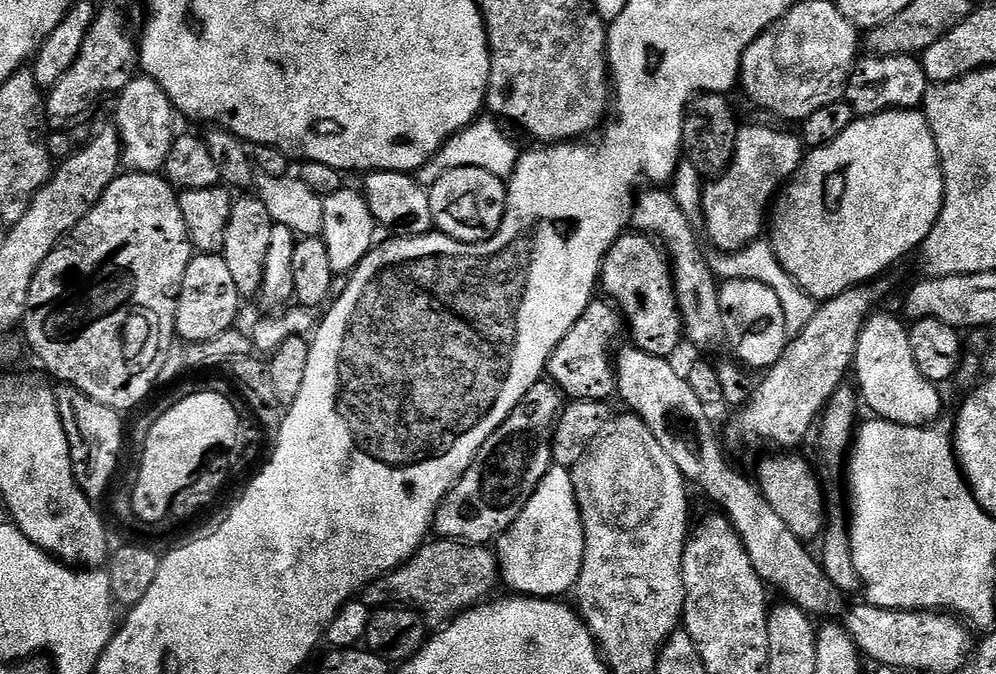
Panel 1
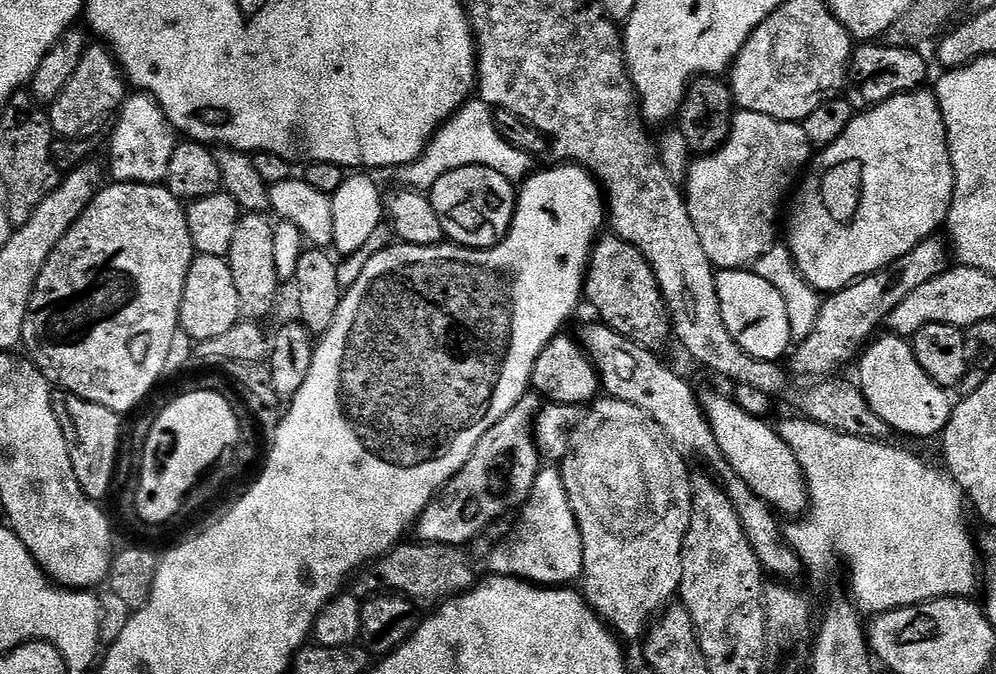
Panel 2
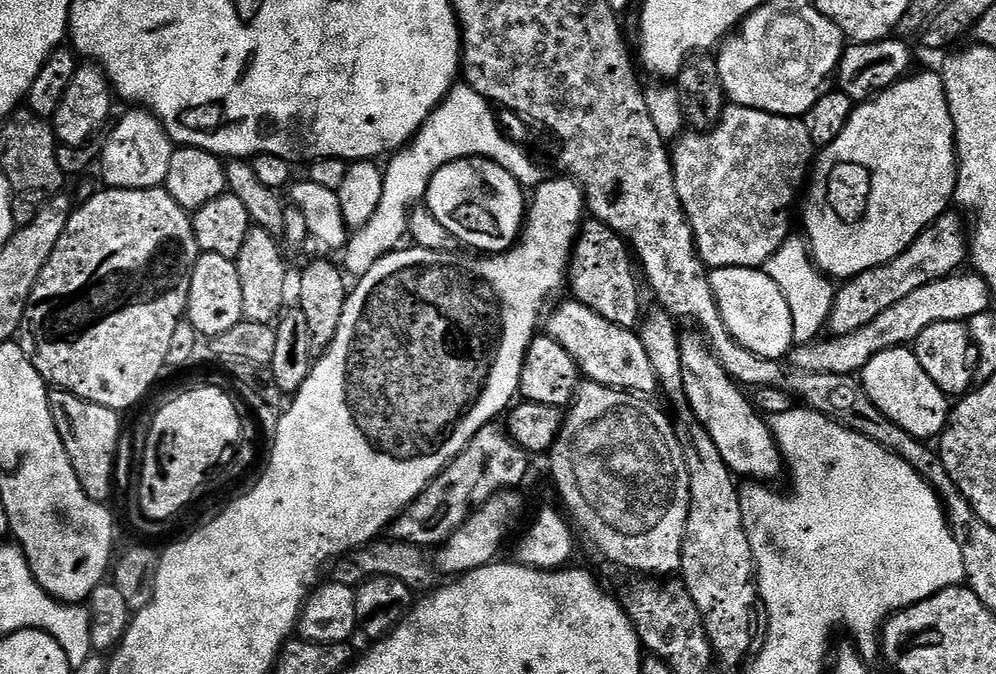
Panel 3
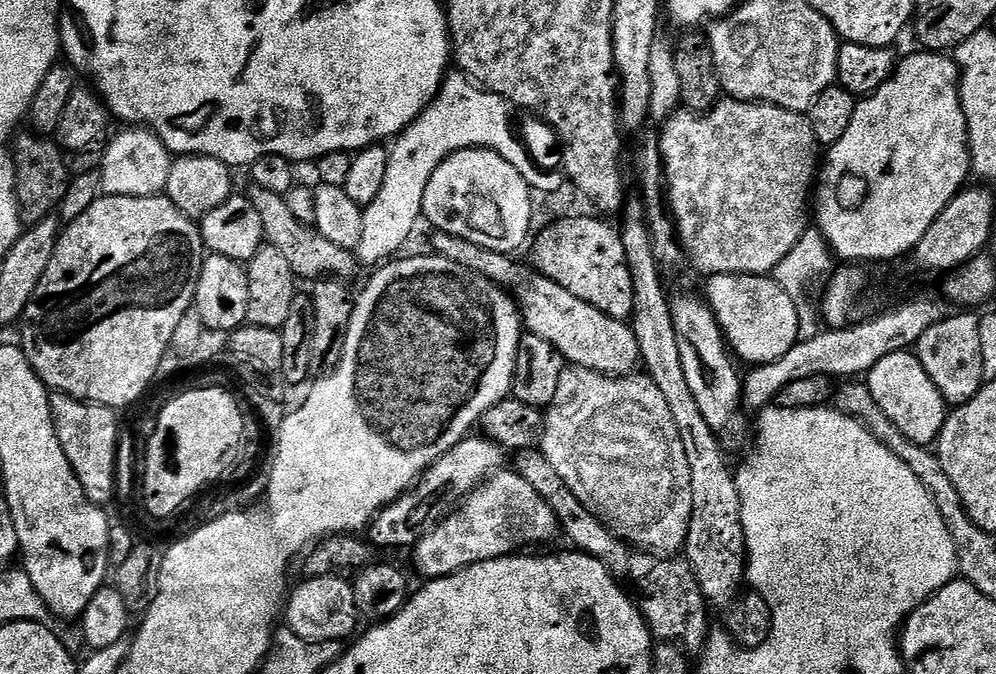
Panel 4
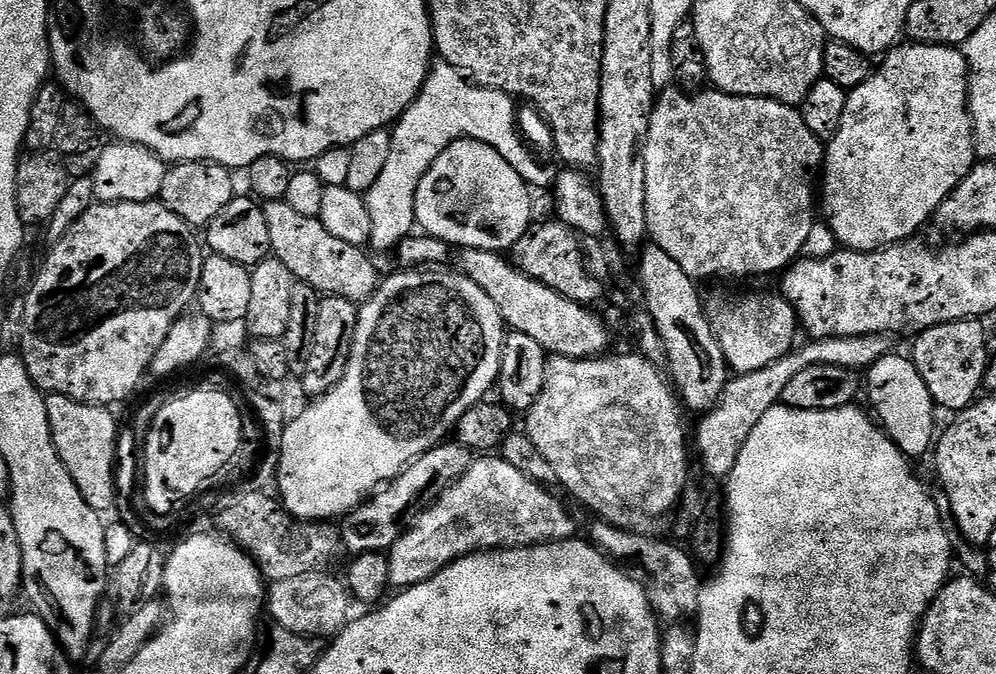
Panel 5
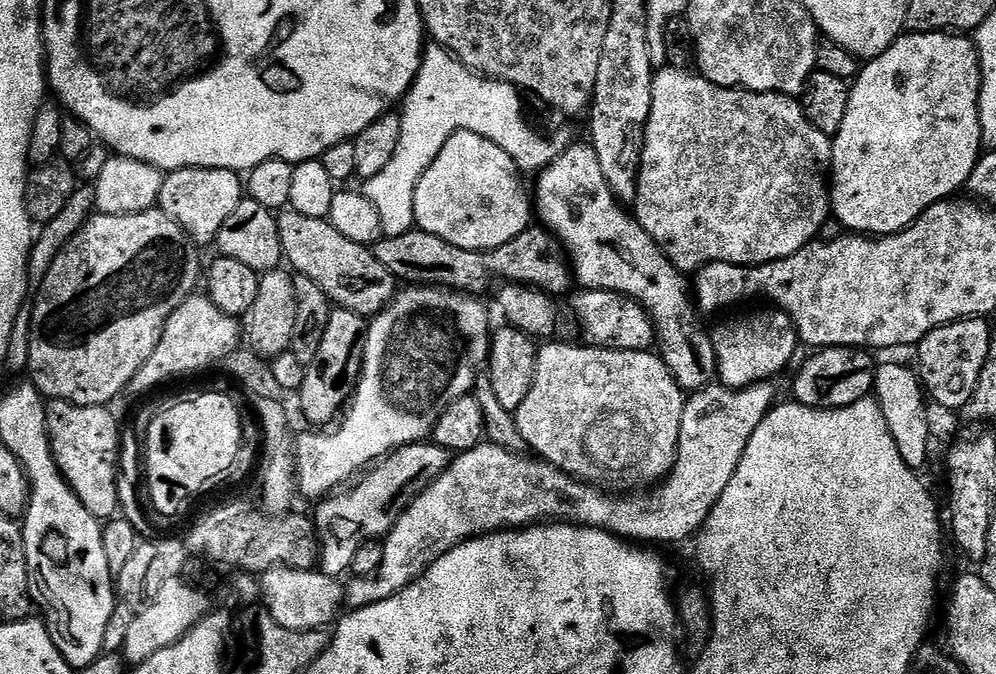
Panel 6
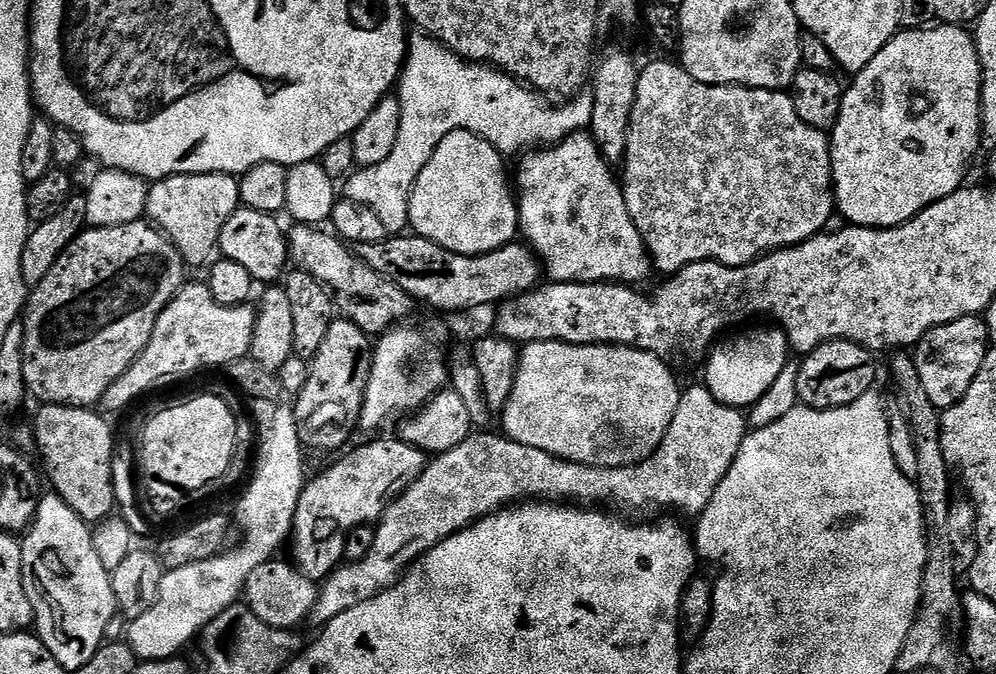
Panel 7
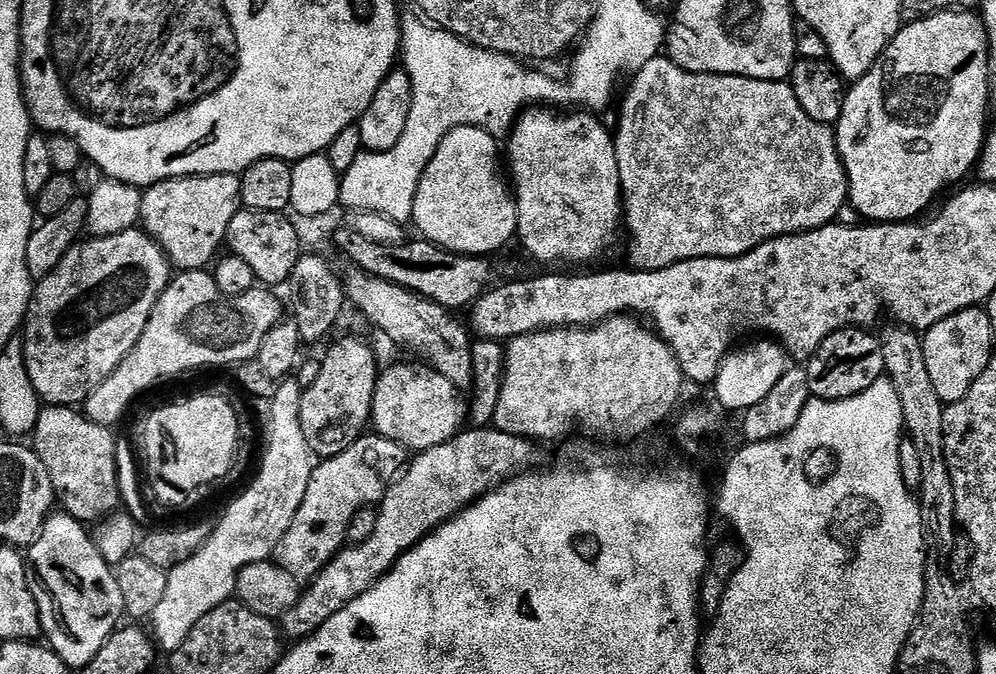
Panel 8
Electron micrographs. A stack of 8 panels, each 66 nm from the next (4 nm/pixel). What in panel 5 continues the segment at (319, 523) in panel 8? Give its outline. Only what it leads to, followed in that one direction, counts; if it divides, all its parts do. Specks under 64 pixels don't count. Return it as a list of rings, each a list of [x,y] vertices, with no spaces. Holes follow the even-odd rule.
[[[445,442],[437,448],[431,448],[426,454],[412,461],[401,470],[399,476],[389,480],[375,494],[369,495],[360,507],[343,517],[344,528],[339,529],[343,547],[352,554],[361,552],[384,552],[398,542],[400,533],[405,527],[404,515],[423,498],[427,492],[435,493],[456,480],[465,472],[474,459],[473,453],[459,442]]]

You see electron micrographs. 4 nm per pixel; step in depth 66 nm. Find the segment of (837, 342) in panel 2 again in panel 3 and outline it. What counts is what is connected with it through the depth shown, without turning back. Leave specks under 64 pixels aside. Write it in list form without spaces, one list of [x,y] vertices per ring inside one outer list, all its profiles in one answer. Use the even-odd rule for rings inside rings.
[[[955,211],[945,212],[929,228],[922,230],[922,234],[918,234],[916,241],[902,254],[898,254],[898,258],[882,266],[874,266],[841,283],[828,319],[827,331],[836,338],[846,336],[874,322],[874,318],[878,318],[882,310],[890,310],[894,302],[902,302],[902,298],[914,294],[914,290],[922,290],[922,286],[930,282],[957,275],[963,269],[960,267],[966,264],[970,256],[970,232],[966,224],[964,228],[965,217],[959,211]]]

